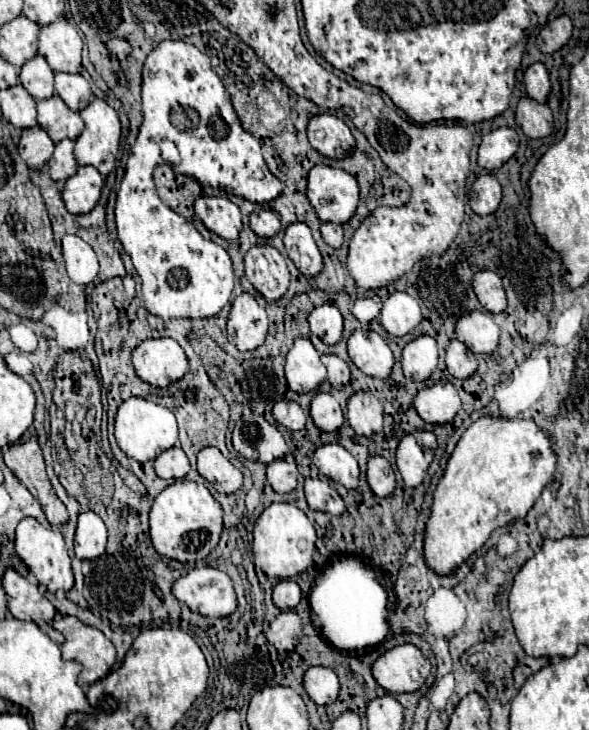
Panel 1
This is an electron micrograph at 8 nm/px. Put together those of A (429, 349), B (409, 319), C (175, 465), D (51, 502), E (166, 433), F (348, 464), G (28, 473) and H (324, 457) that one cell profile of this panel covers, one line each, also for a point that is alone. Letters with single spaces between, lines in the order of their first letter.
A
B
C
D G
E
F H

